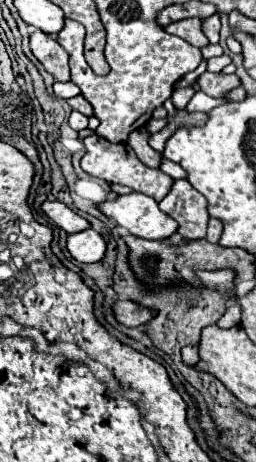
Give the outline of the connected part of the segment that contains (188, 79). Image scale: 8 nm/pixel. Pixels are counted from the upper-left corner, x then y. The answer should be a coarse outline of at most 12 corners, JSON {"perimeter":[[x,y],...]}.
{"perimeter":[[202,59],[198,68],[186,74],[174,89],[191,87],[207,70],[207,60]]}

